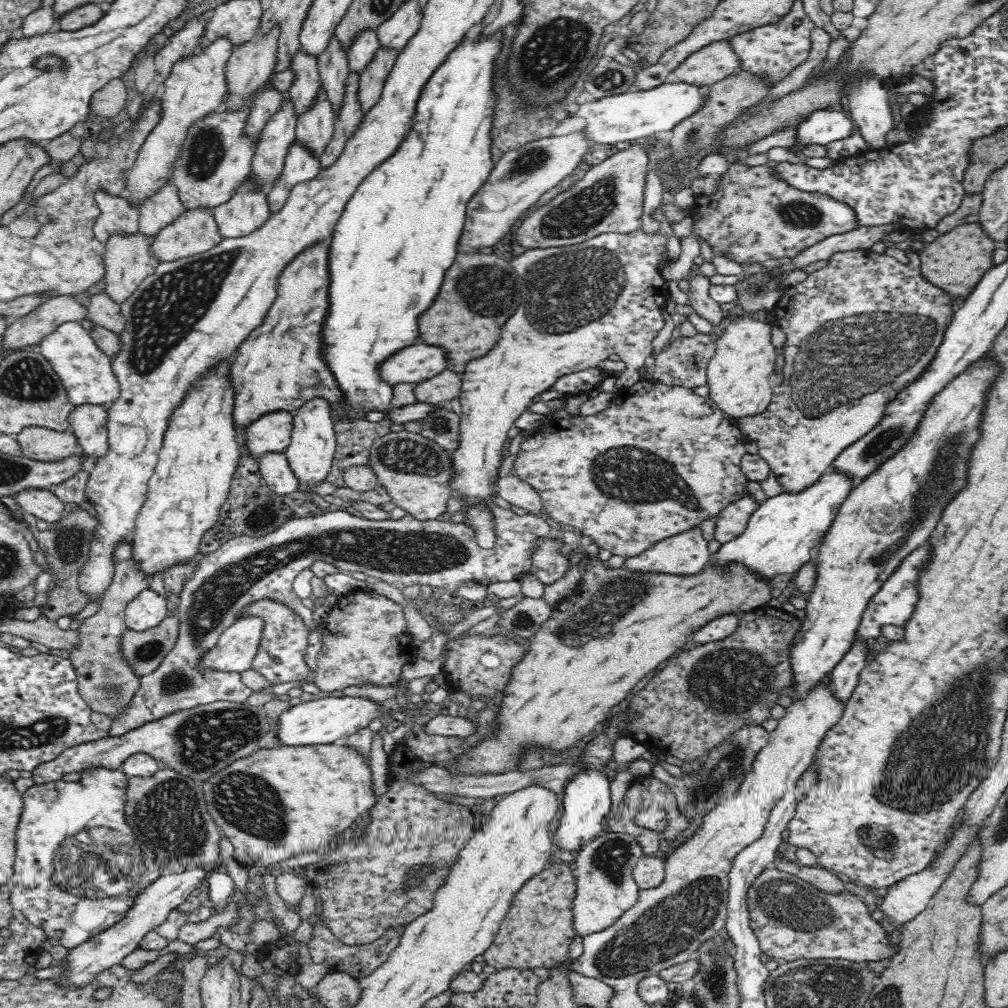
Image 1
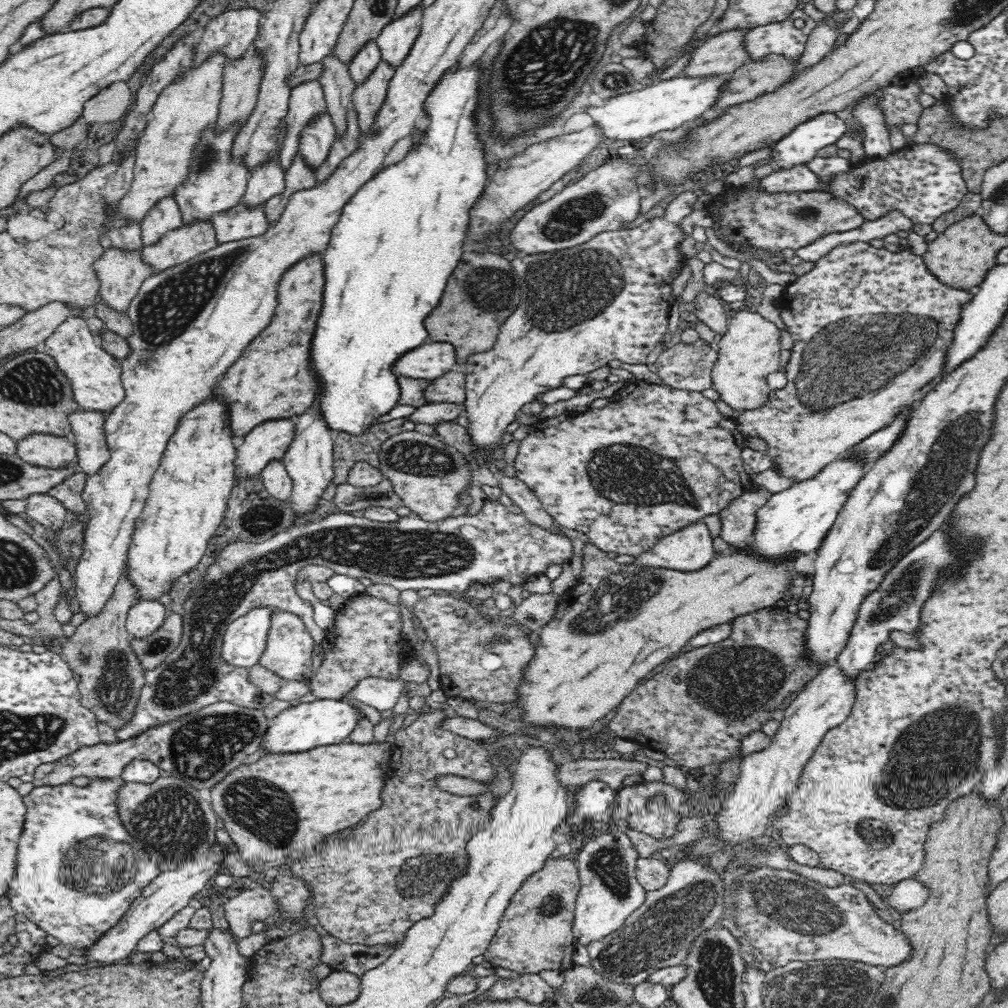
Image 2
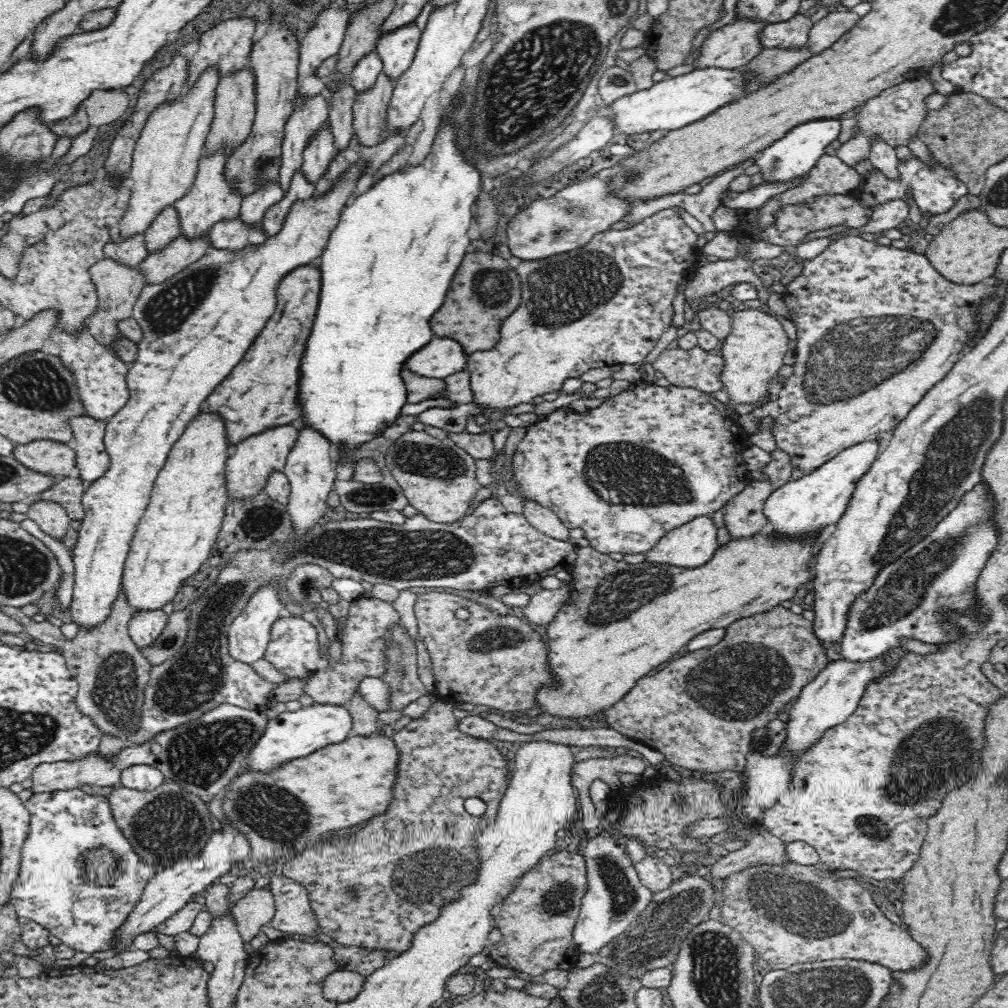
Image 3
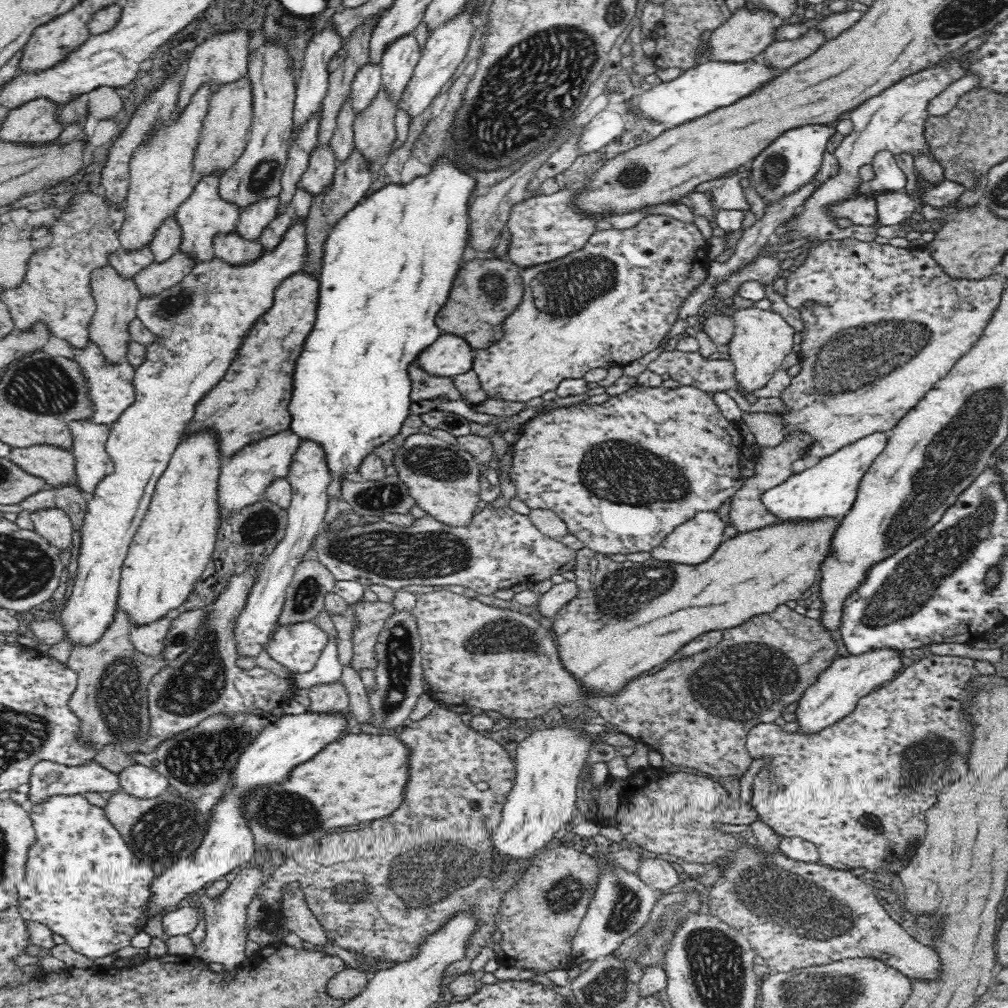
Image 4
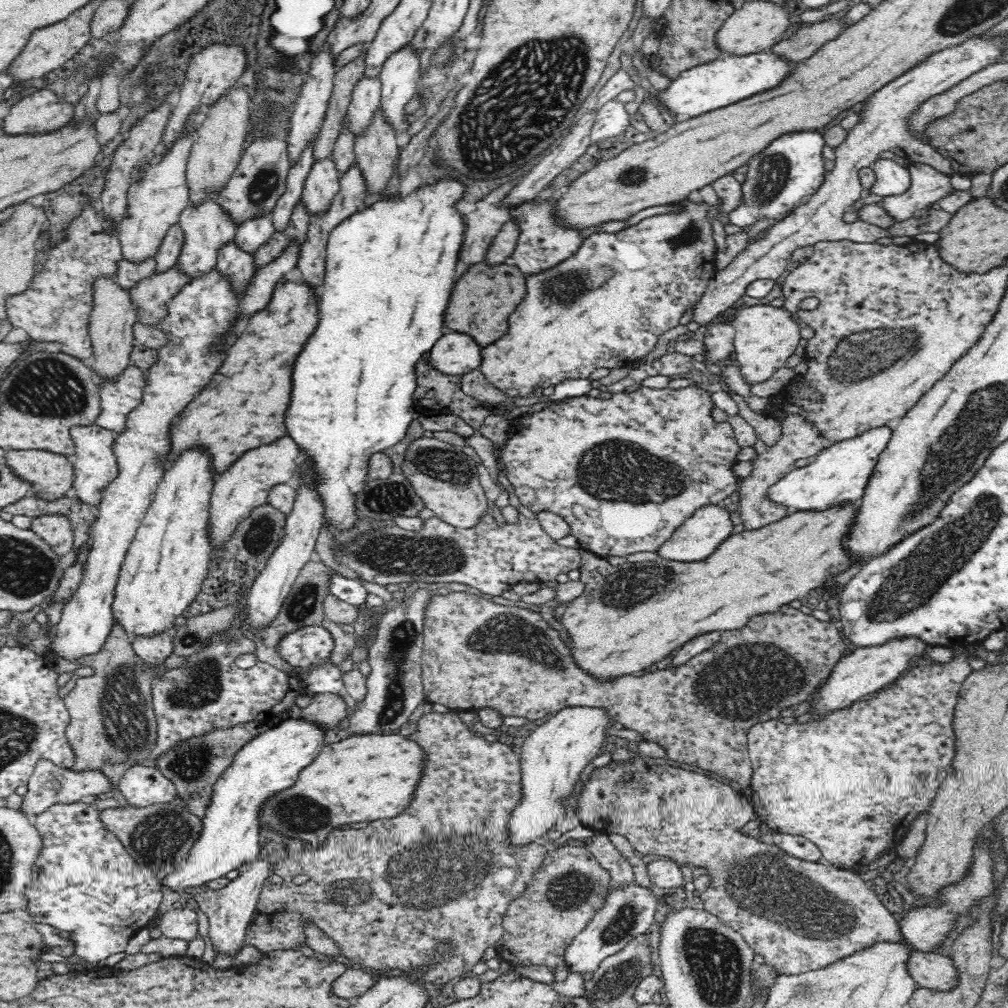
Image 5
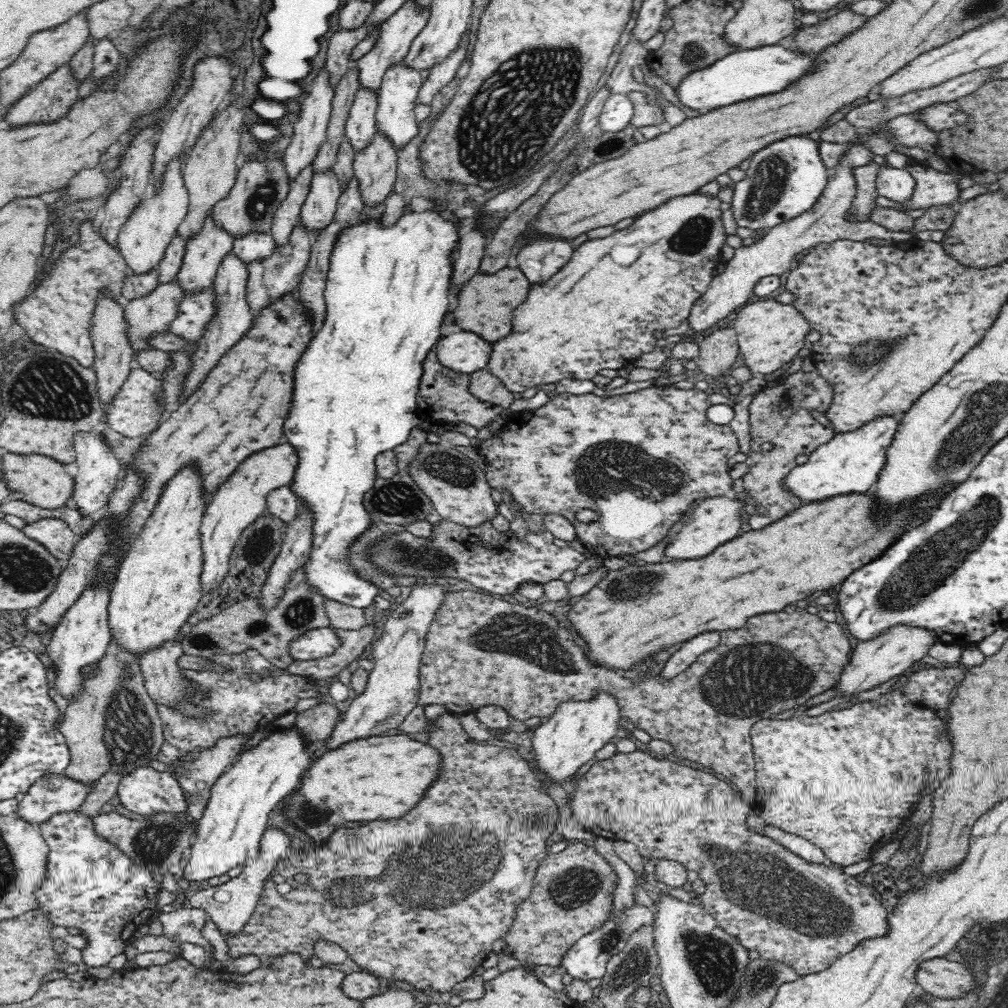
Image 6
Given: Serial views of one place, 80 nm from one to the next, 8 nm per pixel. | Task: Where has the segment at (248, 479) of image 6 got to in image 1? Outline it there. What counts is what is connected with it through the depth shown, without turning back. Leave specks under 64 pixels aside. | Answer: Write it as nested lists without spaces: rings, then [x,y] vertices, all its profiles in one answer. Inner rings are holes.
[[[288,410],[266,412],[246,429],[245,446],[253,454],[252,459],[260,459],[264,452],[285,452],[293,431],[293,413]]]

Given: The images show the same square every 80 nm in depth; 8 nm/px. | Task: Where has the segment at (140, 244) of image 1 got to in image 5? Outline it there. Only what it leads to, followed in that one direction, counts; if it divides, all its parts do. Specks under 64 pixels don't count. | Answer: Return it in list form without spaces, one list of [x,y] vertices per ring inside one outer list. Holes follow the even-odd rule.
[[[104,275],[98,276],[94,280],[93,286],[93,309],[89,318],[89,335],[93,346],[93,362],[90,367],[95,370],[97,376],[101,376],[103,380],[110,380],[120,376],[124,368],[131,364],[130,354],[132,348],[136,344],[132,332],[133,324],[138,320],[137,304],[132,300],[130,291],[122,288],[115,281],[114,276]]]

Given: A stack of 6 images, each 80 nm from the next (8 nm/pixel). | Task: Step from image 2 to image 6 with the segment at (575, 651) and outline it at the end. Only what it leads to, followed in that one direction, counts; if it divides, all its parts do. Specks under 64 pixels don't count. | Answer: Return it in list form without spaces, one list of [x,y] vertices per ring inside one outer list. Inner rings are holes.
[[[870,492],[864,494],[848,494],[848,496],[836,496],[832,500],[826,500],[820,504],[808,504],[802,505],[800,508],[788,513],[784,518],[778,520],[776,523],[770,524],[761,530],[750,530],[743,533],[742,536],[726,541],[718,548],[715,548],[714,552],[704,558],[690,559],[690,560],[676,560],[672,559],[670,562],[659,563],[645,563],[636,562],[628,564],[626,567],[621,567],[617,570],[608,569],[603,565],[603,562],[599,562],[593,567],[590,572],[593,573],[598,569],[606,569],[606,576],[598,580],[598,584],[592,588],[587,594],[572,601],[572,606],[568,610],[567,618],[572,628],[576,630],[580,638],[586,642],[586,650],[584,655],[586,659],[596,665],[596,667],[604,667],[607,669],[617,670],[631,670],[639,663],[646,662],[646,658],[650,658],[652,654],[656,654],[658,650],[664,650],[664,648],[670,648],[672,644],[678,644],[680,640],[690,640],[702,632],[712,632],[712,630],[734,630],[734,628],[740,628],[746,624],[746,620],[750,616],[756,616],[756,614],[766,614],[766,612],[780,612],[782,608],[786,608],[788,604],[796,602],[796,600],[804,600],[806,596],[810,596],[812,592],[816,590],[826,590],[834,584],[840,584],[844,578],[848,578],[856,568],[862,568],[864,564],[876,560],[890,544],[892,540],[896,538],[896,534],[910,526],[914,520],[910,520],[910,516],[906,512],[898,514],[894,512],[892,516],[888,516],[886,520],[880,520],[880,522],[874,522],[872,518],[872,502],[873,498],[870,496]]]

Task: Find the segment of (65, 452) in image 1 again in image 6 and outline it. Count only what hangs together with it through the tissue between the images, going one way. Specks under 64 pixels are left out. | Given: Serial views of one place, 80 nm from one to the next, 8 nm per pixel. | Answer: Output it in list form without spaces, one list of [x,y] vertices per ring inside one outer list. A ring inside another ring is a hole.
[[[7,452],[1,458],[6,484],[14,493],[20,492],[22,500],[48,510],[55,510],[66,505],[66,501],[75,488],[74,478],[64,470],[66,464],[50,456],[31,452],[24,455]]]

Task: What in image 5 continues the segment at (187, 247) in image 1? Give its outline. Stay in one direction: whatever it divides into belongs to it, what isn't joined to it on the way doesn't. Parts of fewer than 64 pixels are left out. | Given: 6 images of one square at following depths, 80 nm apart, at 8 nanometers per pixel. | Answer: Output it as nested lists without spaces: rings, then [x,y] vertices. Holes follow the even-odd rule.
[[[177,264],[165,272],[156,270],[142,278],[131,288],[132,300],[137,304],[138,320],[144,324],[154,324],[166,316],[166,302],[190,282],[190,276],[182,272]]]

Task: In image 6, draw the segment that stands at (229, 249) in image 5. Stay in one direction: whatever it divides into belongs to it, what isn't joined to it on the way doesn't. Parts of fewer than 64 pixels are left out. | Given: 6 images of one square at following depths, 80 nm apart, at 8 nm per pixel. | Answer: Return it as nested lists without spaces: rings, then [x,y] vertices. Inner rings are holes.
[[[228,251],[228,254],[224,254],[222,263],[219,265],[215,276],[215,281],[213,282],[217,294],[219,294],[215,300],[215,302],[217,302],[217,313],[204,329],[204,334],[199,340],[194,354],[191,356],[193,367],[187,374],[185,383],[183,384],[185,389],[179,398],[178,404],[183,403],[198,389],[200,384],[208,376],[210,370],[212,370],[224,354],[240,340],[240,336],[244,336],[246,330],[252,326],[254,312],[245,299],[249,274],[248,265],[246,265],[241,258],[238,258],[233,251]]]

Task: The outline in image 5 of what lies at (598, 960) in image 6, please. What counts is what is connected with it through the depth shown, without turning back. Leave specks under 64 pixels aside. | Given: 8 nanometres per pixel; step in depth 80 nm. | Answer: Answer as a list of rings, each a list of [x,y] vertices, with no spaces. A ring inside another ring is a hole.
[[[635,882],[622,886],[608,886],[602,906],[594,910],[590,922],[576,935],[565,952],[567,970],[592,973],[599,968],[602,960],[623,950],[628,942],[642,936],[654,922],[656,906],[662,902],[662,894],[653,887],[644,887]]]

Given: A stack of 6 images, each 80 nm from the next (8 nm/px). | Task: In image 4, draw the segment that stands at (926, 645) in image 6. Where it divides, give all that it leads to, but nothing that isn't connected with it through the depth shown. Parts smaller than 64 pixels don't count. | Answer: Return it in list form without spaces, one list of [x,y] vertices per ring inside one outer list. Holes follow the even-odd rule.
[[[896,649],[875,650],[858,656],[837,656],[832,664],[818,675],[816,682],[804,690],[802,698],[798,700],[794,711],[798,733],[803,736],[816,736],[823,728],[838,723],[856,708],[859,699],[895,678],[896,672],[903,668],[905,663],[901,651]]]

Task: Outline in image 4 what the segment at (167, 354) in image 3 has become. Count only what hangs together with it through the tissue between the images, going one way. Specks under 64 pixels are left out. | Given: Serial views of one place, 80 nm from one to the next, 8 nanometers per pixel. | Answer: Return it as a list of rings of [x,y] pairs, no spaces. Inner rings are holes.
[[[296,216],[292,218],[287,232],[282,235],[280,244],[270,250],[263,250],[260,256],[256,256],[256,260],[248,260],[244,265],[232,265],[219,256],[212,256],[210,260],[198,261],[178,284],[164,288],[160,294],[142,296],[139,300],[136,318],[146,330],[152,332],[156,340],[152,340],[152,344],[144,344],[144,360],[140,366],[134,367],[132,404],[109,425],[110,432],[105,447],[113,463],[113,472],[100,480],[94,493],[87,496],[85,519],[79,532],[81,546],[78,547],[74,587],[61,611],[65,636],[72,640],[72,644],[96,642],[104,634],[104,628],[112,622],[117,610],[121,572],[128,549],[150,507],[156,483],[195,415],[196,405],[224,378],[251,328],[272,308],[275,290],[280,282],[302,271],[308,262],[308,255],[307,216]]]

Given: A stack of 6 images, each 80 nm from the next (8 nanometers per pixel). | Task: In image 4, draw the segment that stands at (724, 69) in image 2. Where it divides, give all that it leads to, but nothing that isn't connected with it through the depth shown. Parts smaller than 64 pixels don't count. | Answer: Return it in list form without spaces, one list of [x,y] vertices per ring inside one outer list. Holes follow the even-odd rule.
[[[739,9],[719,28],[710,32],[706,46],[704,62],[727,62],[744,64],[760,58],[760,54],[775,42],[774,32],[781,25],[781,20],[770,12],[753,12],[752,9]]]

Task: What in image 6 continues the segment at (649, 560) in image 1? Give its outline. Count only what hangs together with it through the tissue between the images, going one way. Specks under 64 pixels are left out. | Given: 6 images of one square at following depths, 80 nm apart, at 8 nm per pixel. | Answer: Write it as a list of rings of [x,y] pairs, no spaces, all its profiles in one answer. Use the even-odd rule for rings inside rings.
[[[731,493],[720,498],[708,498],[692,509],[692,513],[684,520],[682,530],[674,536],[666,547],[664,554],[676,560],[690,560],[704,558],[715,551],[726,541],[737,538],[740,534],[740,516],[744,513],[745,502]]]

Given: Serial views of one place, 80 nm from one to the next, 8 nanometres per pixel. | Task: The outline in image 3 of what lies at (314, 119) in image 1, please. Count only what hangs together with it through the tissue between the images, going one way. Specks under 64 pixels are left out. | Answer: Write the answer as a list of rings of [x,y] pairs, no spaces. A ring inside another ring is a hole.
[[[330,122],[322,124],[322,127],[308,140],[306,148],[302,150],[301,171],[306,180],[316,183],[316,180],[326,172],[330,166],[337,148],[334,144]]]

